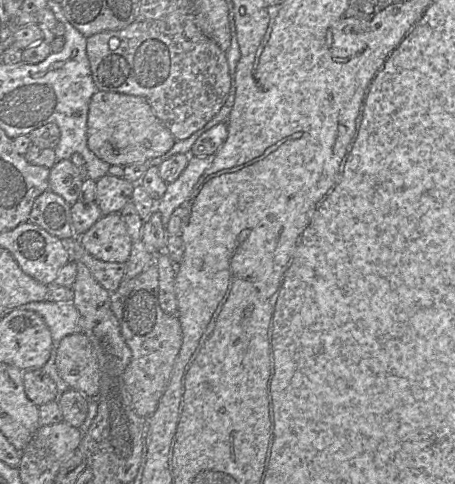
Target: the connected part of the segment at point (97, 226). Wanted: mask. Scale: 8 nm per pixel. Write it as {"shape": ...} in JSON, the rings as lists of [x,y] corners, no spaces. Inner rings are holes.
{"shape":[[[120,213],[103,215],[87,232],[76,238],[90,255],[113,263],[126,263],[133,244]]]}

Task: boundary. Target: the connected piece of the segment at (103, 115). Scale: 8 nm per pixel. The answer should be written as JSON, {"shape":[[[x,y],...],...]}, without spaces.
{"shape":[[[97,91],[91,98],[87,118],[87,146],[111,166],[144,163],[167,153],[176,139],[140,96]]]}

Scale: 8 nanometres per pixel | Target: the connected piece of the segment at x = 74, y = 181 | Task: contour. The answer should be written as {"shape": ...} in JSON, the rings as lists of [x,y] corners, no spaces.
{"shape":[[[71,159],[56,162],[50,170],[49,189],[60,195],[70,206],[79,200],[83,182],[84,179]]]}

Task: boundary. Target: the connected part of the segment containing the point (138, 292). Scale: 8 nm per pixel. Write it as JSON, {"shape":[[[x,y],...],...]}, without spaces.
{"shape":[[[155,262],[135,278],[122,280],[117,290],[111,293],[111,307],[120,324],[122,337],[131,350],[131,359],[123,374],[125,389],[129,394],[132,409],[142,418],[149,419],[157,409],[172,374],[181,349],[183,334],[177,315],[165,313],[159,303],[159,273]]]}

